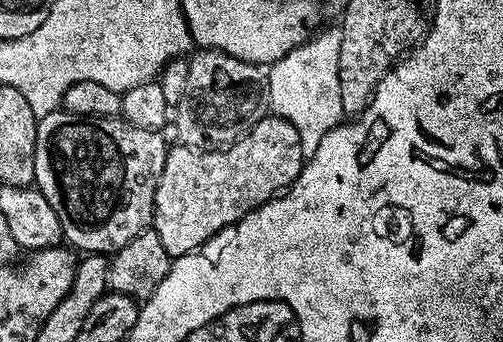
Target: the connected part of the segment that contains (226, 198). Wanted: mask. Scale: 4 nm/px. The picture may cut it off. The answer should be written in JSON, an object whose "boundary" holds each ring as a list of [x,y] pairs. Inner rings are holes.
{"boundary":[[[266,115],[259,123],[255,123],[255,127],[251,127],[251,131],[247,135],[243,135],[236,143],[223,149],[192,149],[190,145],[174,144],[167,155],[167,163],[163,163],[163,175],[159,175],[159,187],[155,191],[155,207],[153,208],[153,224],[151,227],[159,235],[163,247],[167,247],[167,255],[170,259],[198,252],[202,247],[208,246],[205,244],[216,233],[223,232],[222,234],[224,234],[230,227],[242,221],[251,211],[255,211],[263,203],[267,203],[272,197],[288,189],[301,173],[302,164],[303,154],[301,152],[301,144],[299,143],[299,131],[295,131],[295,127],[291,123],[287,123],[287,119],[276,115]]]}

